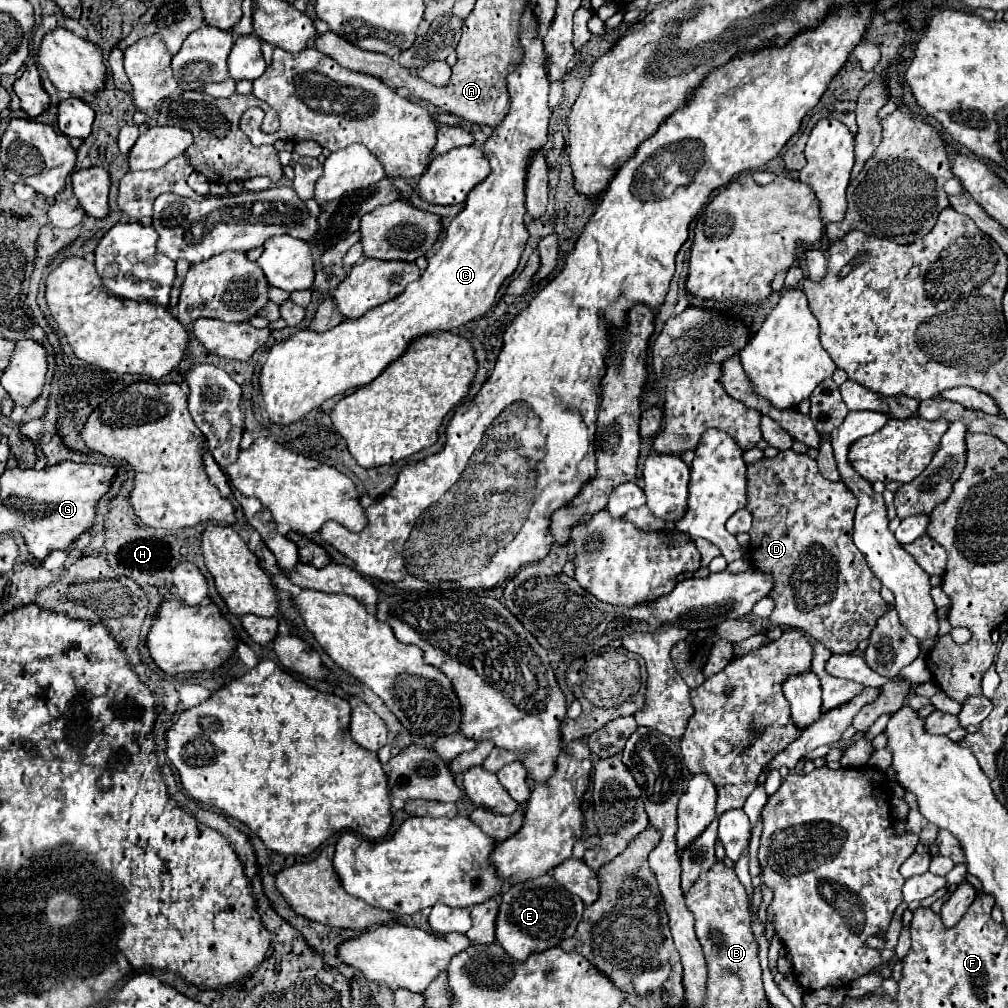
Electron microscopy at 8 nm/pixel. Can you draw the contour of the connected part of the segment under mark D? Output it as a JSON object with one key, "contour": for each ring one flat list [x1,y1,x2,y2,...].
{"contour":[[783,450,779,452,775,458,761,458,759,462,753,462,753,464,747,464,747,510,753,514,753,526,749,530,749,536,751,536,751,542,749,542,749,552,747,552,747,560,751,564,751,568,755,570,761,570,761,572,771,572,771,576,775,578,775,588,771,590,771,600,775,602,775,608,771,612,771,616,767,618,767,622,771,626,789,626,789,628,797,628,797,630,803,630,805,634,809,634,813,640,817,642,813,646,812,657,812,671,819,676,821,680,821,688,823,688,823,710,831,710,831,708,837,708,845,702,849,702,853,696,861,694,863,686,861,684,855,684,851,680,843,680,843,678,833,678,829,676,824,670,826,661,833,654,849,654,857,648,857,644,861,640,867,640,869,638,869,632,873,630,877,618,889,608,887,602,879,596,879,590,881,590,881,584,879,584,879,578,871,572,871,568,867,568,867,560,863,560,863,554,855,548,851,536,853,536,853,518,855,518,855,494,843,484,843,482,829,482,825,480,819,470,817,470,817,464,813,458,809,458,807,454,797,454,793,450]]}

